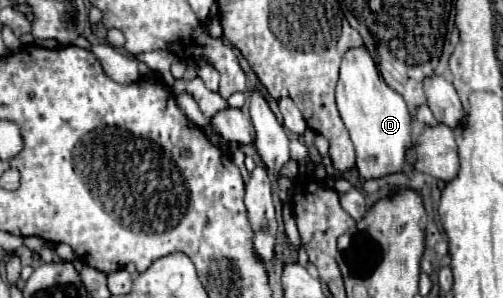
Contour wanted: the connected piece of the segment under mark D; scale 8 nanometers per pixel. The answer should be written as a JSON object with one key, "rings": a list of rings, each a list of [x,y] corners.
{"rings":[[[365,48],[349,50],[341,62],[337,84],[337,108],[351,134],[357,152],[359,176],[383,178],[387,174],[403,172],[409,168],[407,152],[413,148],[413,114],[409,112],[403,96],[389,88],[379,74],[373,58]]]}

